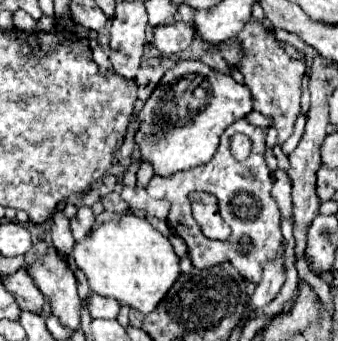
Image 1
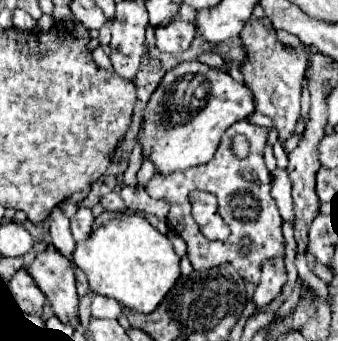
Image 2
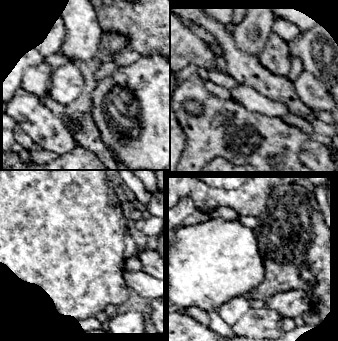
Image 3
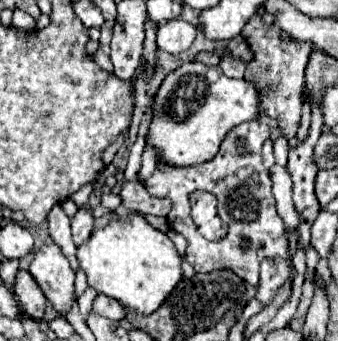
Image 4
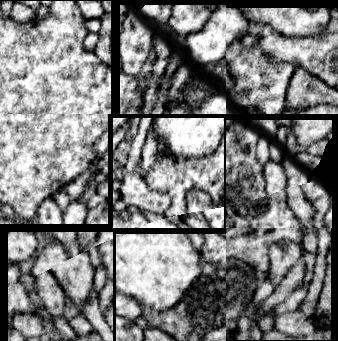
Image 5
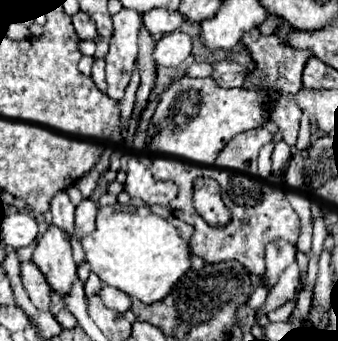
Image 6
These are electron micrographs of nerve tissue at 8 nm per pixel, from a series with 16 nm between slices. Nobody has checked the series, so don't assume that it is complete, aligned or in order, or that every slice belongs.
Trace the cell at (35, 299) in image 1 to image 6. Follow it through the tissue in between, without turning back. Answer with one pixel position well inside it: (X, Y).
(41, 293)

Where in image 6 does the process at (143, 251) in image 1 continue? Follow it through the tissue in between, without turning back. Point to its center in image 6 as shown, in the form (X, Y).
(139, 253)

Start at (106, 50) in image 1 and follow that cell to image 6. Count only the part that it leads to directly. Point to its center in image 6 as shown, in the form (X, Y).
(99, 66)

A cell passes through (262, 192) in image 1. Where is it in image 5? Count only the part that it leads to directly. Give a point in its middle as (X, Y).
(230, 179)

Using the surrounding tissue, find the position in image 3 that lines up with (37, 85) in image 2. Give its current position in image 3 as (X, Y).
(15, 217)

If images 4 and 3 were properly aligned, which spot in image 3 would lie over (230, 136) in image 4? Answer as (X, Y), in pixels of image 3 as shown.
(178, 109)

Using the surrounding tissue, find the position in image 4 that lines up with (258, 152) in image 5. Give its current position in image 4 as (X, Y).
(263, 155)

